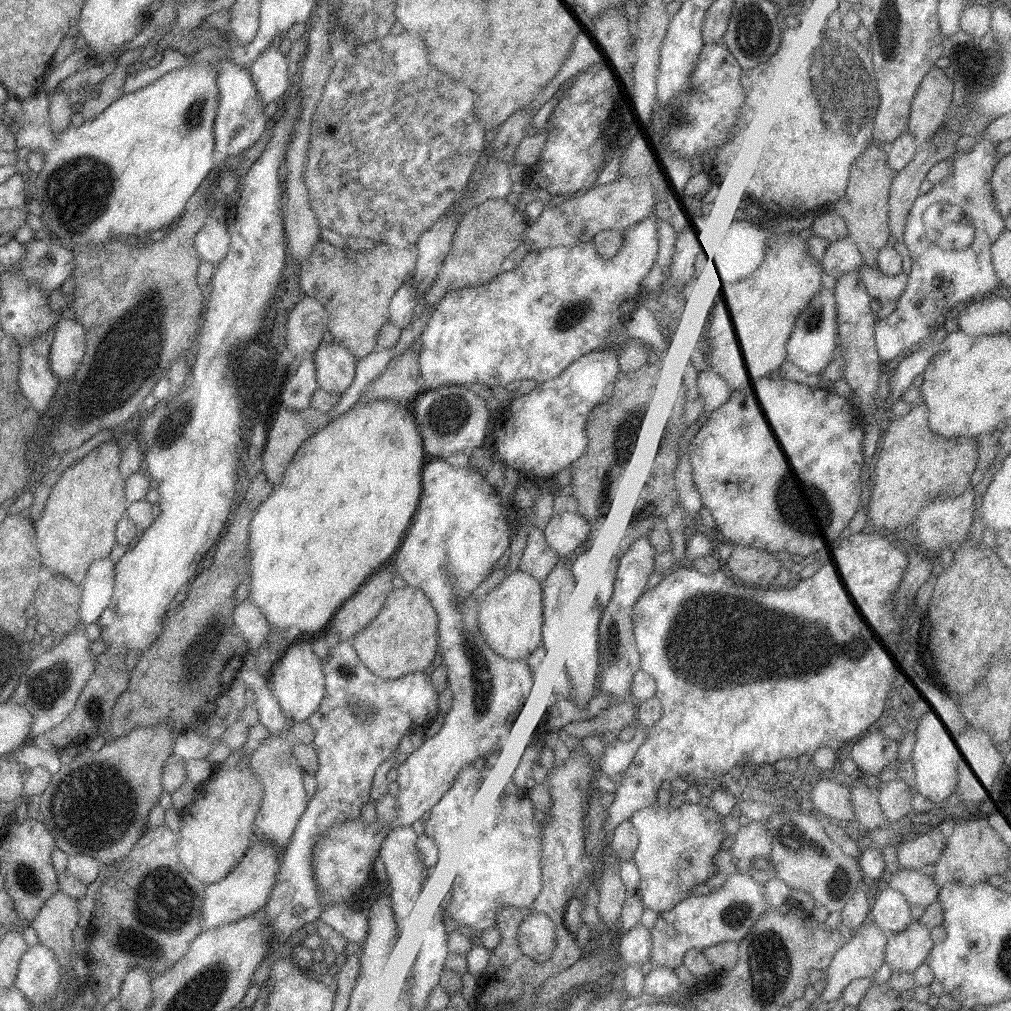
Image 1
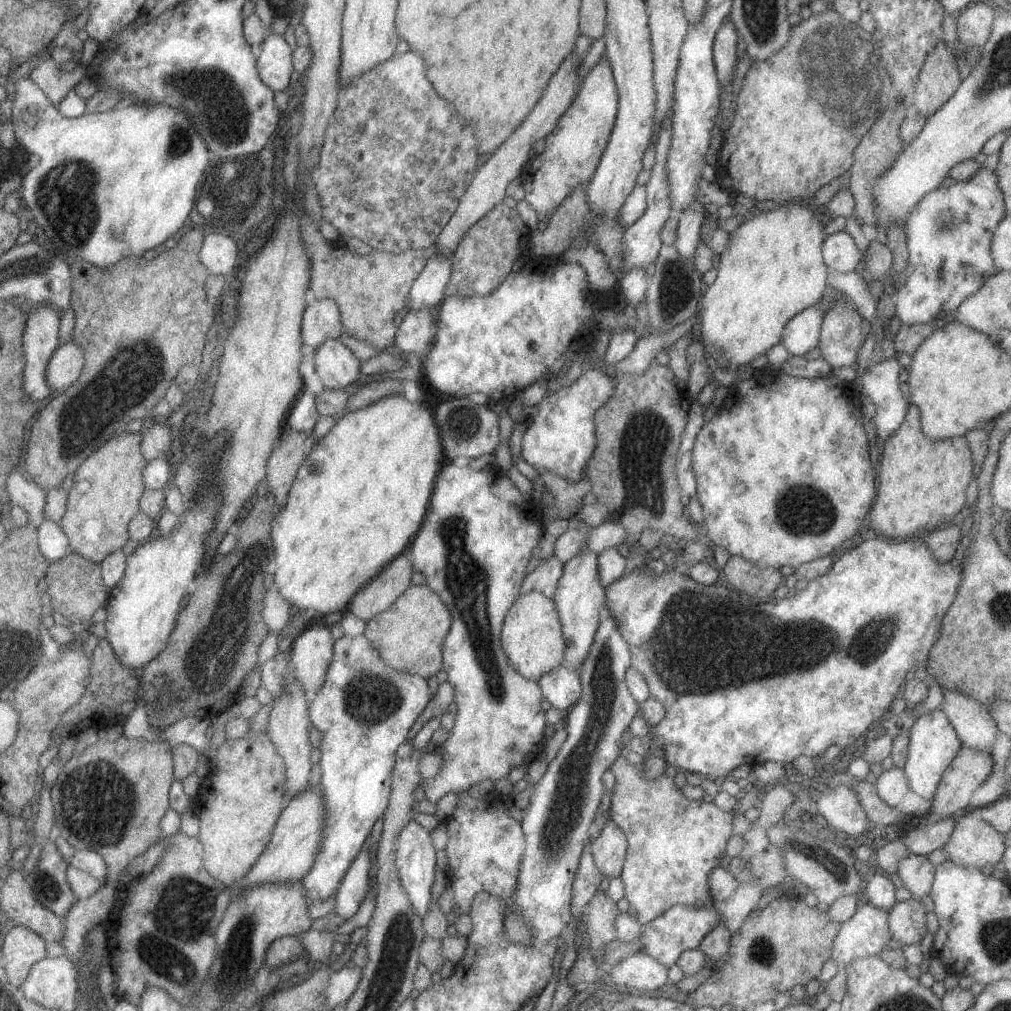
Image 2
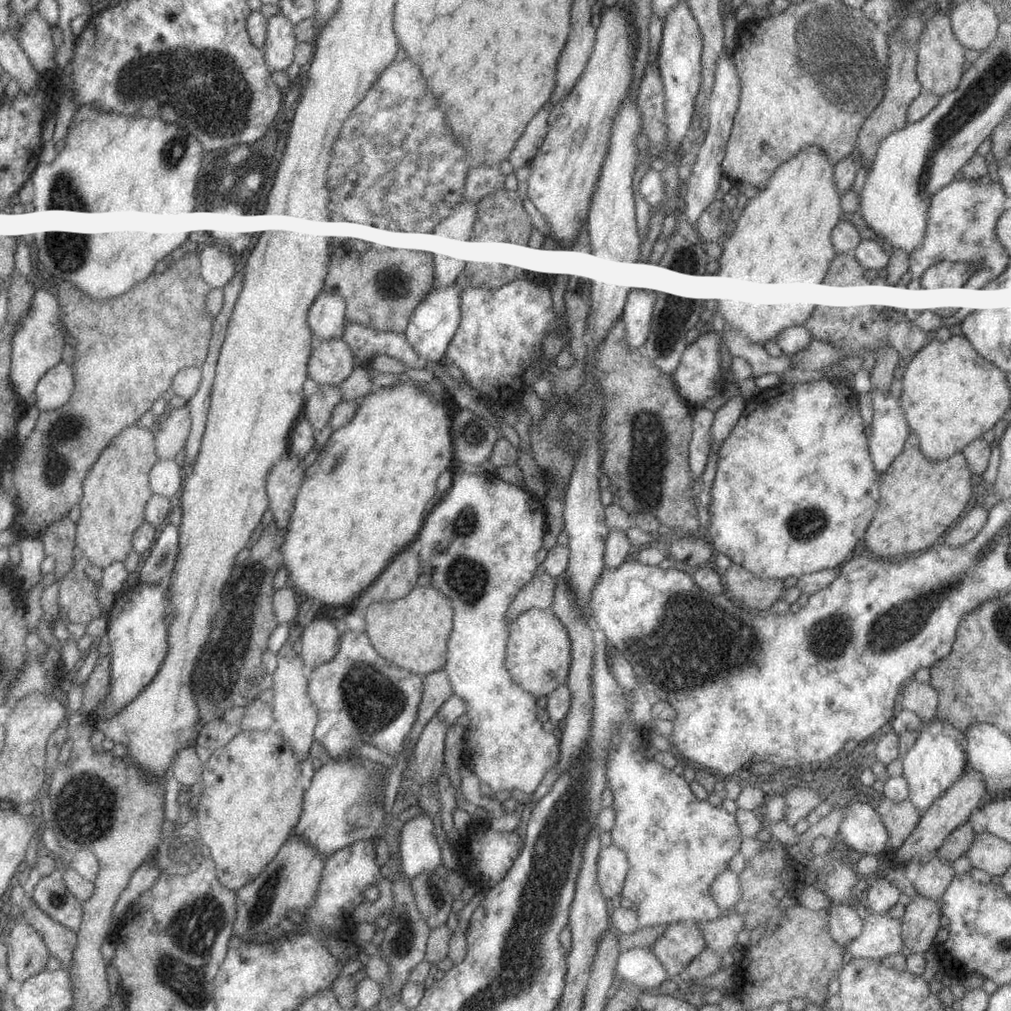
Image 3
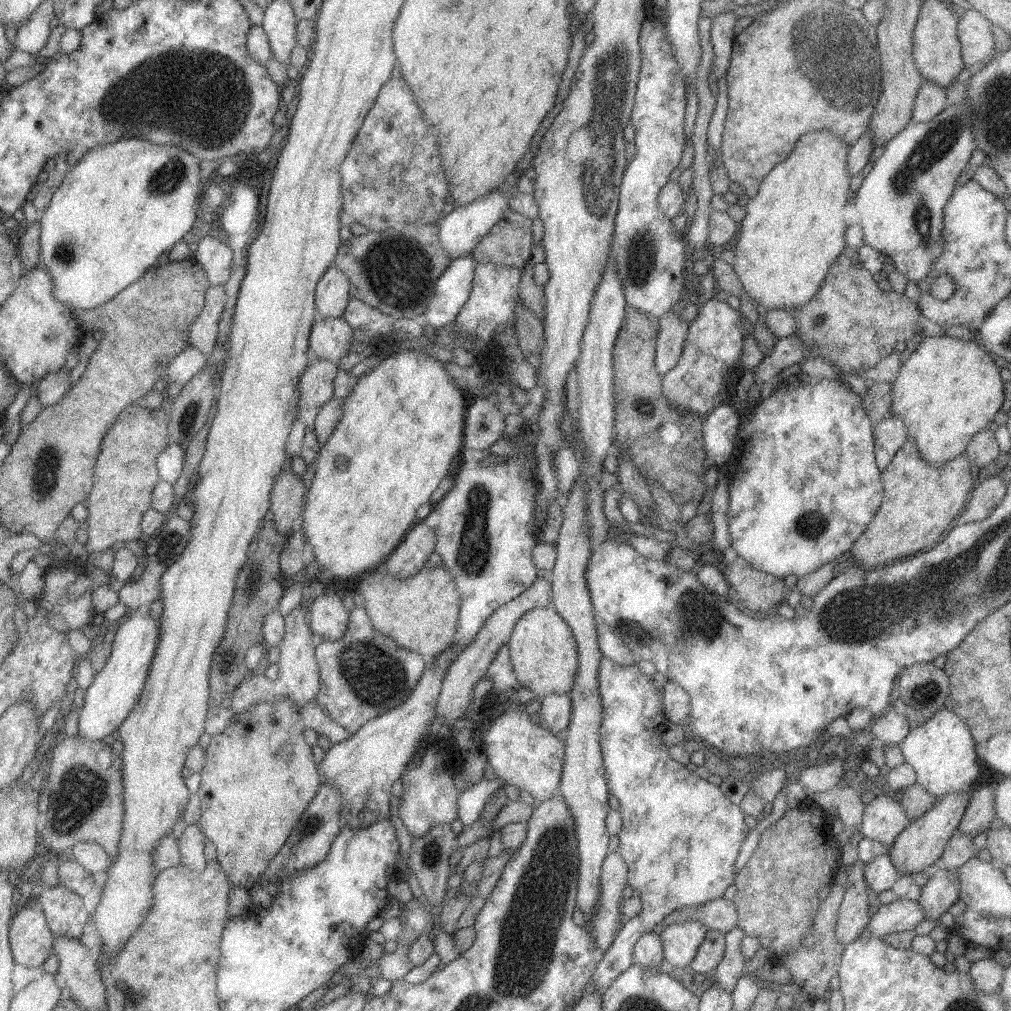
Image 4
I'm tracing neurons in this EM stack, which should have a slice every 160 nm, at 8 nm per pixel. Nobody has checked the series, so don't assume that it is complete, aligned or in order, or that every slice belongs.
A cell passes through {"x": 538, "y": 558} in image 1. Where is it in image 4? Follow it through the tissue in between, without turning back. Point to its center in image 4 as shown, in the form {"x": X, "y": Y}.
{"x": 456, "y": 696}

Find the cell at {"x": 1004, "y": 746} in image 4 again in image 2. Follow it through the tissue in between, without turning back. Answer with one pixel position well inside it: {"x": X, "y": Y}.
{"x": 976, "y": 725}

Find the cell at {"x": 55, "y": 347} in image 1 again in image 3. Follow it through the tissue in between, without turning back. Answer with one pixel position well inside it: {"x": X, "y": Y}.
{"x": 58, "y": 386}

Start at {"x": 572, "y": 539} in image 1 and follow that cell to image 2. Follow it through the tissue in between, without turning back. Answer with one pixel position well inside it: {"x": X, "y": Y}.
{"x": 597, "y": 539}

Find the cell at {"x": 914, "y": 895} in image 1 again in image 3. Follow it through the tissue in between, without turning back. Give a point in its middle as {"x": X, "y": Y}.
{"x": 935, "y": 876}

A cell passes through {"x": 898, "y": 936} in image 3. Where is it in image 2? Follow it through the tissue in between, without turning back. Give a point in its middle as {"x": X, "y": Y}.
{"x": 867, "y": 933}

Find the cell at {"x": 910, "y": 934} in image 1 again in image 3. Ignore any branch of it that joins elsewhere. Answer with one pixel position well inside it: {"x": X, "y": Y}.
{"x": 923, "y": 916}

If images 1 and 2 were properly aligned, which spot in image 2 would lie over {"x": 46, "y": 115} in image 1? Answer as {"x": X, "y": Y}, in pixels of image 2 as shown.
{"x": 42, "y": 114}

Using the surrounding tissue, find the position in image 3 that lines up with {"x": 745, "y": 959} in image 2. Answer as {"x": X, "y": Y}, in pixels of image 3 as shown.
{"x": 744, "y": 968}

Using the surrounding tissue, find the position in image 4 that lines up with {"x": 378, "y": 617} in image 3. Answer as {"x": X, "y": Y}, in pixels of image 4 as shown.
{"x": 379, "y": 608}

